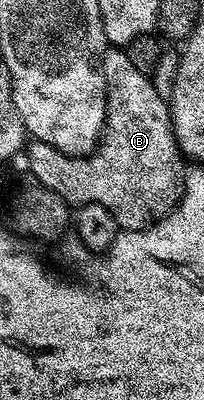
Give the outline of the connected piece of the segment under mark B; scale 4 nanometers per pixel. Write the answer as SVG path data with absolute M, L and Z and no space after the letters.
M120 48L105 49L102 59L102 73L104 75L104 90L108 95L106 96L106 116L104 117L104 133L96 147L91 154L82 158L71 158L68 154L62 154L50 148L50 144L45 142L38 142L35 140L29 141L26 146L26 155L28 154L28 166L32 169L32 174L39 185L50 188L50 192L54 192L58 196L62 196L62 200L71 204L73 207L84 206L88 204L100 204L106 208L106 211L113 214L117 227L120 230L145 230L148 226L152 226L156 222L161 222L172 210L176 209L177 202L180 201L182 193L182 155L180 147L176 145L176 137L172 135L172 115L170 113L169 103L158 96L154 90L154 84L151 77L138 72L138 68L134 68L134 64L130 64L127 53Z

